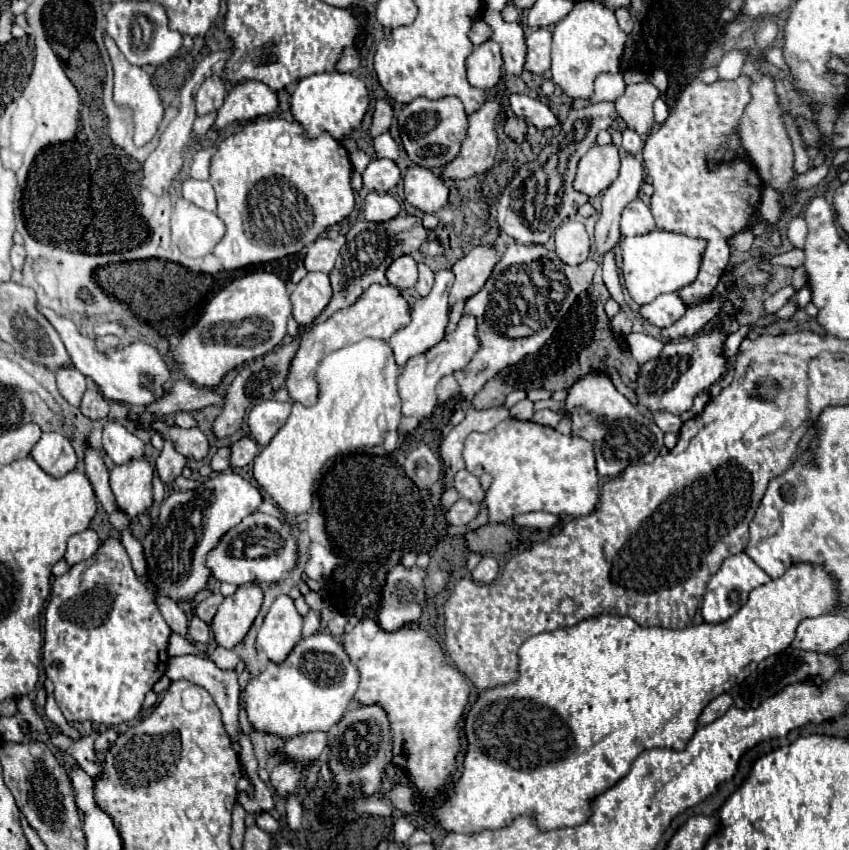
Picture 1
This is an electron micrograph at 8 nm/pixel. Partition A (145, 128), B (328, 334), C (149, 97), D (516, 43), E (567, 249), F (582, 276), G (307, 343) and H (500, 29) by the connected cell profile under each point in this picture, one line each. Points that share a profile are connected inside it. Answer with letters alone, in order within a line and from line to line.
A C
B G
D H
E
F

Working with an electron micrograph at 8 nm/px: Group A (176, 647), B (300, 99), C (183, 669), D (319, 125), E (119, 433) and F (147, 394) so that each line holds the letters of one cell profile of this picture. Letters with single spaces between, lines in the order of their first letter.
A
B D
C
E
F

